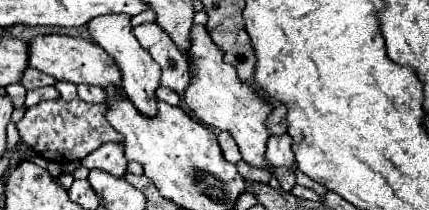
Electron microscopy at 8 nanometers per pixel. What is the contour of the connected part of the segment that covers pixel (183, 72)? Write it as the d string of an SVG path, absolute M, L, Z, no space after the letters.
M155 22L135 26L133 34L141 46L147 46L151 58L161 66L161 86L167 86L177 94L183 94L189 86L189 62L177 50L169 34L163 32L163 28Z

